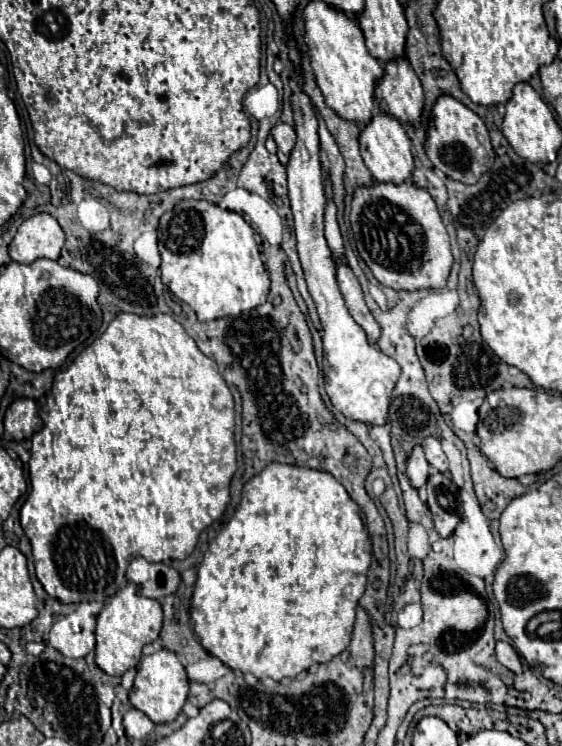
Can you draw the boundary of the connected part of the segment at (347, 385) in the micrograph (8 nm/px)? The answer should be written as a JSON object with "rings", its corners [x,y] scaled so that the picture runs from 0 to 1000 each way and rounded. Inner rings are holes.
{"rings":[[[523,121],[520,126],[520,145],[527,158],[527,198],[520,201],[520,212],[509,223],[512,228],[512,263],[523,287],[523,314],[527,332],[534,343],[534,354],[541,362],[541,373],[548,389],[562,405],[566,424],[573,432],[573,456],[577,456],[577,512],[580,528],[587,531],[598,550],[605,550],[619,563],[644,566],[651,571],[680,571],[690,563],[690,542],[698,534],[698,523],[705,507],[712,504],[712,491],[694,477],[680,475],[676,469],[655,464],[648,442],[630,432],[623,424],[612,399],[605,394],[598,378],[598,354],[591,349],[591,338],[584,335],[577,319],[577,236],[569,220],[569,196],[566,196],[566,164],[552,131]]]}

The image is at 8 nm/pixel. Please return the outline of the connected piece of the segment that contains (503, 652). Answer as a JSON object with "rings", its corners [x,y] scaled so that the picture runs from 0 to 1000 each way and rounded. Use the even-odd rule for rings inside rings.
{"rings":[[[883,861],[883,879],[886,879],[886,887],[897,890],[915,903],[929,903],[932,901],[932,895],[925,890],[925,879],[918,877],[918,871],[904,861]]]}

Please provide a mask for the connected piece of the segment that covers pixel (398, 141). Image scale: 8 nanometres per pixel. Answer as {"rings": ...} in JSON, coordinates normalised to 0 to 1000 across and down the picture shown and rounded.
{"rings":[[[673,150],[658,158],[655,166],[648,166],[644,177],[641,177],[641,206],[648,212],[648,220],[655,223],[655,228],[662,231],[662,239],[669,244],[719,244],[730,241],[730,231],[737,223],[737,212],[730,204],[730,185],[722,182],[719,169],[698,158],[687,150]]]}

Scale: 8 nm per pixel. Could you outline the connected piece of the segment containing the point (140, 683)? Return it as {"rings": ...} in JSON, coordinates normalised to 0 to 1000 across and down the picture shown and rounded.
{"rings":[[[288,869],[281,877],[253,879],[253,885],[246,890],[238,920],[231,925],[231,941],[238,949],[263,957],[263,962],[274,971],[310,968],[310,962],[320,957],[320,952],[335,936],[335,925],[338,925],[338,914],[335,914],[324,887],[317,885],[317,879],[310,874]]]}

